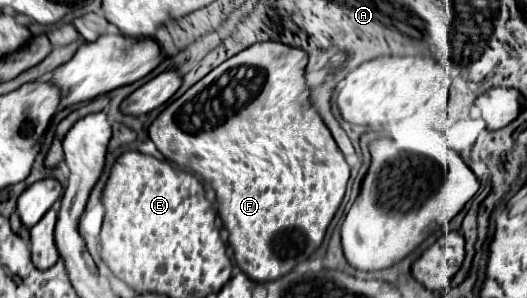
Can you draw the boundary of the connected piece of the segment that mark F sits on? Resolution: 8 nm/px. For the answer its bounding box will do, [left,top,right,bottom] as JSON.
[148,41,350,281]

